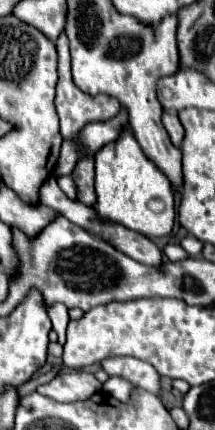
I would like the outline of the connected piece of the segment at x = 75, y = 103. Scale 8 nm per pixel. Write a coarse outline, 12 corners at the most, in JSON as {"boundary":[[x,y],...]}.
{"boundary":[[60,34],[56,110],[64,140],[120,112],[108,94],[84,94],[72,80]]}

